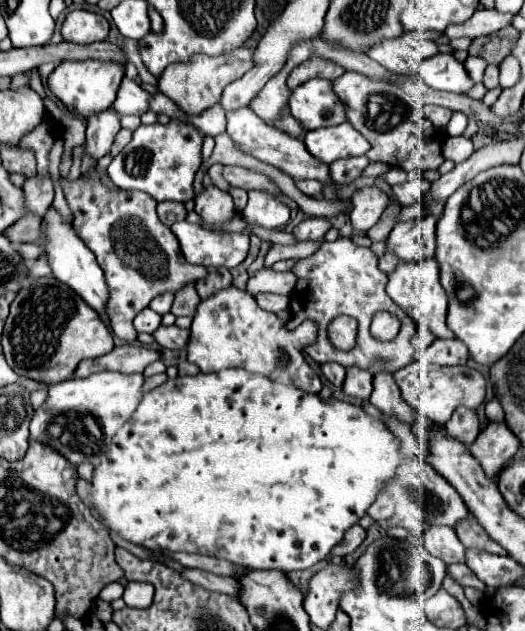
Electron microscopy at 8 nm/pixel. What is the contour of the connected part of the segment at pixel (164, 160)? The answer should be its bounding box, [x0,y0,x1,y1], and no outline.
[107,121,203,201]

